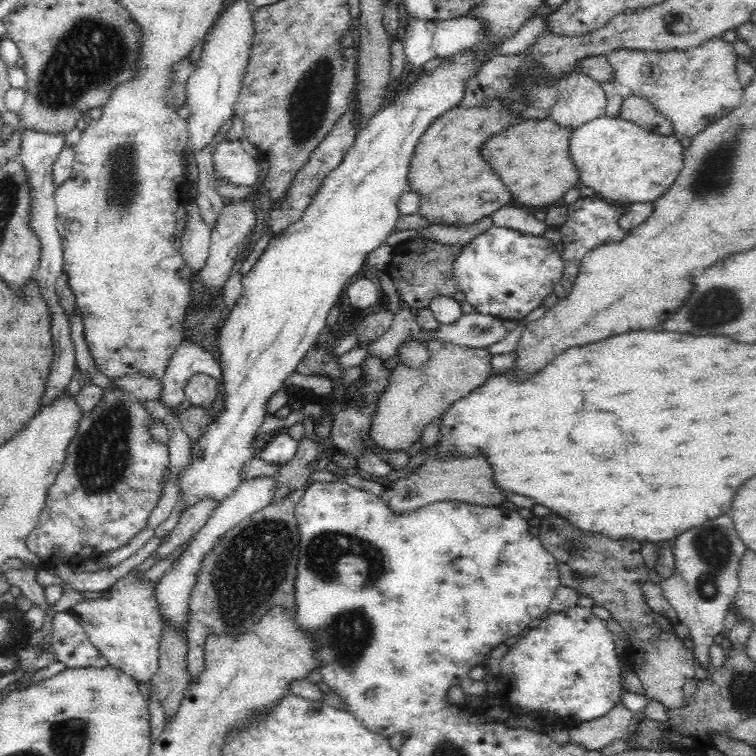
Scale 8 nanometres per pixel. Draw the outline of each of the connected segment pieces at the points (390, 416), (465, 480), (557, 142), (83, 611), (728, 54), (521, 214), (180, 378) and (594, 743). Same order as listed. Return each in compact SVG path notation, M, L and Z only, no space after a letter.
M430 341L426 345L428 345L429 360L419 369L399 363L395 371L392 372L387 386L380 393L379 403L376 404L376 414L372 417L370 426L370 435L378 447L392 450L404 449L404 451L412 448L414 444L418 444L422 438L422 430L432 420L436 420L442 412L448 409L450 404L465 397L466 394L470 394L470 390L484 384L484 380L491 373L490 360L493 355L487 349L458 346L451 342L440 341Z
M430 450L430 458L418 470L418 476L408 476L402 482L394 482L394 488L386 490L382 501L388 504L394 515L403 515L440 500L464 500L468 504L494 506L502 500L502 492L494 488L492 472L484 458L450 458L446 462L440 462L434 458L434 452Z
M552 119L518 121L512 128L492 136L484 144L484 160L496 168L496 176L508 184L508 192L516 196L516 202L524 206L547 208L561 203L562 195L576 184L579 174L574 170L568 139L572 129L556 124Z
M126 574L104 591L101 598L86 599L70 611L112 668L120 669L134 680L147 684L159 669L159 646L163 630L152 586L154 583L140 581L138 574Z
M718 36L687 50L620 50L612 51L605 58L614 71L613 81L628 86L634 96L645 99L655 110L662 112L672 123L673 134L677 138L694 138L696 132L704 132L704 128L725 118L743 102L744 87L737 76L740 58L733 45Z
M504 206L490 215L492 224L497 227L509 228L530 236L543 237L548 228L544 221L537 220L534 214L526 213L521 208Z
M181 342L170 357L165 371L162 392L157 401L165 408L169 408L173 416L179 416L181 413L180 408L184 400L187 400L185 386L192 375L204 373L215 381L222 382L221 368L217 360L193 342Z
M618 702L600 718L569 726L569 740L586 747L593 755L598 755L602 748L606 748L614 740L628 739L630 722L632 712Z

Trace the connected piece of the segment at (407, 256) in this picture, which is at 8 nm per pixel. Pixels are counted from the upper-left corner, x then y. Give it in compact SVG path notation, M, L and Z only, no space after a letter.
M416 235L393 247L392 260L385 272L394 280L394 288L407 307L413 311L428 308L430 300L435 296L454 294L457 291L453 264L462 249L460 244L444 245L428 237Z

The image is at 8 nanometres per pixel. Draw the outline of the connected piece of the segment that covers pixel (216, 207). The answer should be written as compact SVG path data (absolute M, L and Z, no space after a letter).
M213 141L200 151L194 151L190 155L196 160L198 167L198 187L199 195L196 203L200 206L200 213L204 221L212 228L219 210L224 206L224 202L218 193L217 181L212 168L212 155L216 148Z

